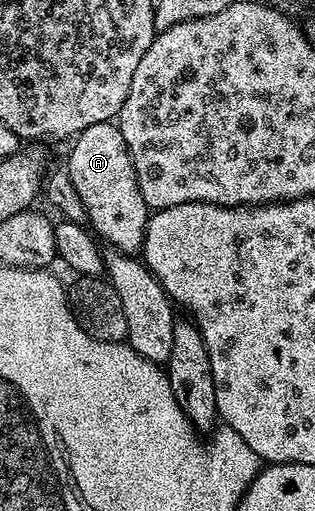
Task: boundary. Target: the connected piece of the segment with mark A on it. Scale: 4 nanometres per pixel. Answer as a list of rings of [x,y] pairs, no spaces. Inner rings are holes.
[[[98,122],[94,126],[86,126],[86,130],[82,130],[74,137],[70,147],[72,149],[68,152],[66,171],[74,190],[78,190],[78,198],[82,198],[84,214],[91,231],[105,245],[108,243],[109,249],[123,252],[125,256],[136,256],[144,247],[150,209],[146,198],[142,198],[142,190],[138,190],[138,178],[134,174],[134,162],[130,158],[126,138],[122,138],[119,123]]]

